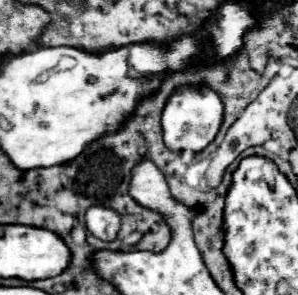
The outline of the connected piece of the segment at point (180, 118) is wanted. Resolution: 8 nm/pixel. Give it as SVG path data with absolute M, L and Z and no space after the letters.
M178 88L162 112L164 144L170 150L190 150L194 154L200 154L216 138L222 126L222 116L222 100L216 92L208 88Z

